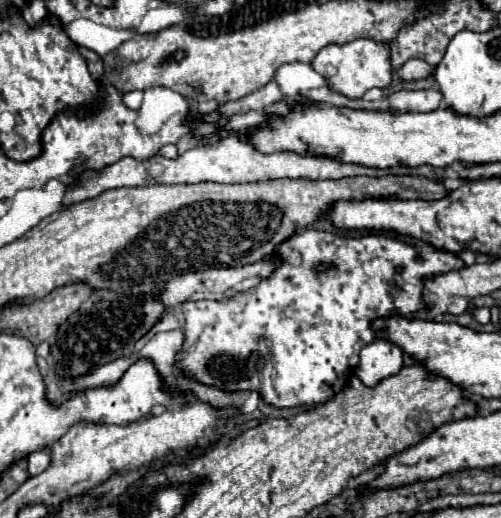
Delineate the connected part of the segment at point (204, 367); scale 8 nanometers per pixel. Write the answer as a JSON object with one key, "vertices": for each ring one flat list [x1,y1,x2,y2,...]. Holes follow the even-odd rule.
{"vertices":[[315,229,289,237,289,241,279,245,277,253,285,257,285,265,273,277,261,281,261,285,233,295,229,301,185,301,185,347,177,355,179,367,197,381,227,391,259,391,275,407,319,405,329,401,333,393,339,393,349,383,351,369,359,363,359,351,381,337,373,333,371,321,391,313,411,315,425,307,421,305,421,281,417,281,421,273,443,273,463,267,463,261,453,253,437,251,427,243,407,245,383,235,337,237],[321,261,337,261,337,269,329,277,325,273,313,273,313,265],[393,265,405,265,405,277,401,277,405,289,389,289]]}

